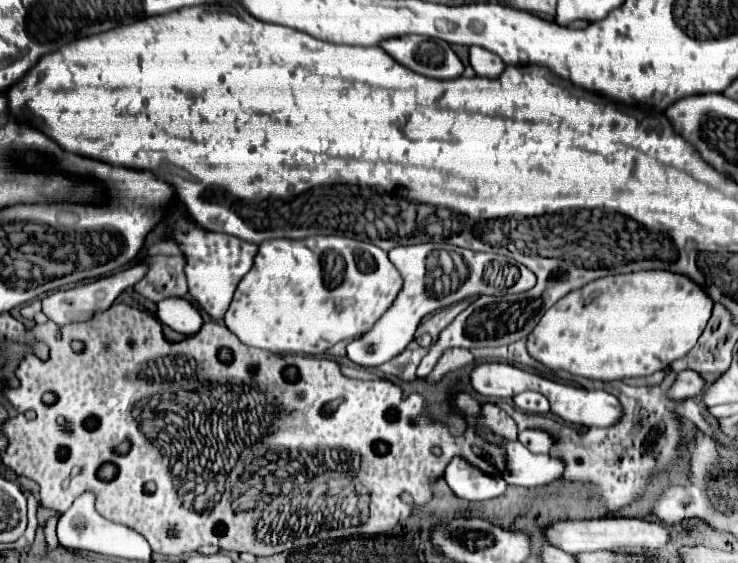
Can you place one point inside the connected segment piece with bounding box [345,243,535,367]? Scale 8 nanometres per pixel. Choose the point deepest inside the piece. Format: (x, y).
(433, 277)

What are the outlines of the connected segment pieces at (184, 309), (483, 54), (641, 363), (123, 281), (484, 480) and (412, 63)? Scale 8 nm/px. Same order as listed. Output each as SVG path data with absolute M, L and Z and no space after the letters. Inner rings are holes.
M179 297L163 299L161 303L157 303L157 317L161 319L161 323L183 335L193 335L203 325L201 313L189 301Z
M471 47L469 57L471 57L471 67L479 77L499 77L501 71L505 69L505 63L501 61L501 57L493 55L487 49Z
M635 271L635 273L629 273L629 275L611 275L611 277L605 277L605 279L595 279L593 283L587 283L585 287L581 287L577 291L571 291L569 295L561 297L541 317L541 321L535 327L535 331L529 335L529 339L527 339L527 351L529 351L531 357L535 357L537 361L541 361L549 369L563 369L563 371L569 371L573 375L581 375L581 377L587 377L587 379L615 381L615 379L625 379L625 377L651 375L655 371L667 369L675 359L681 359L681 357L685 357L691 351L691 347L697 343L699 335L703 333L703 329L705 329L705 325L707 325L707 321L711 317L711 309L713 309L713 299L709 299L707 293L701 287L697 287L685 275L673 275L671 271Z
M133 265L133 267L127 267L115 275L109 275L109 277L103 277L103 279L97 279L93 283L87 283L87 285L81 285L81 287L73 287L73 289L65 289L65 291L55 291L51 295L47 295L43 299L43 313L55 321L55 323L61 323L61 325L67 325L67 323L73 323L73 321L87 321L91 319L95 313L99 311L105 311L113 305L113 301L117 299L117 295L121 291L125 291L127 287L133 287L143 275L145 275L147 267L145 265Z
M455 457L448 464L445 481L457 497L467 501L485 501L499 497L507 487L507 483L499 475L487 475L467 463L463 457Z
M405 35L389 41L385 39L385 43L379 43L379 47L397 63L425 77L455 79L463 73L463 63L453 53L449 43L441 39Z

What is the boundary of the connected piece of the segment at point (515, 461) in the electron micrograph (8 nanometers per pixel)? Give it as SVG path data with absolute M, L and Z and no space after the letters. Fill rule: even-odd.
M489 431L487 435L483 435L483 439L493 441L495 445L499 445L501 441L501 447L507 453L507 473L503 475L503 479L509 485L541 487L553 483L563 473L563 463L559 459L553 459L549 455L533 455L517 441L505 441L499 435L491 435Z

